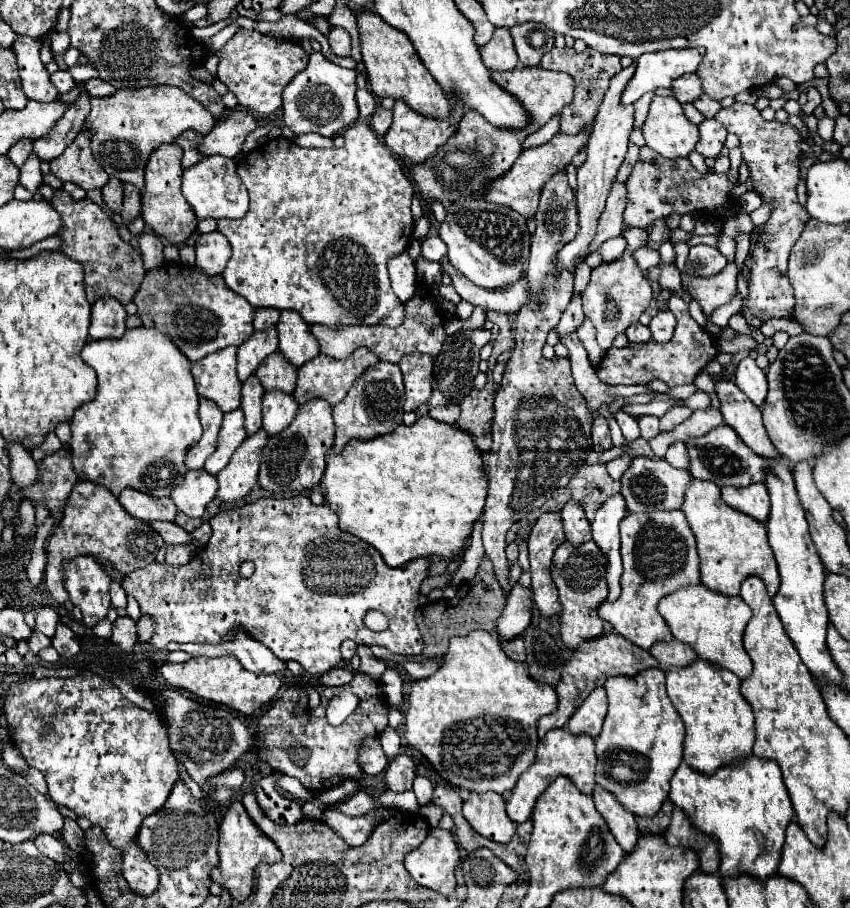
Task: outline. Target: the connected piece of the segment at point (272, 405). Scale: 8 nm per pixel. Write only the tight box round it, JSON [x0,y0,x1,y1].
[262,391,298,435]

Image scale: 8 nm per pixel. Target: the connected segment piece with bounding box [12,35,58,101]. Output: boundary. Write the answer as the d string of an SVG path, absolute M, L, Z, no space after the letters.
M18 35L12 45L12 51L16 53L16 61L20 67L22 89L28 99L56 101L58 91L52 85L50 75L40 61L40 47L40 39L24 39L22 35Z

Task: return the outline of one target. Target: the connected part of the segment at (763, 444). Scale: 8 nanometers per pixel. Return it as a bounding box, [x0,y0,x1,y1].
[716,381,780,459]

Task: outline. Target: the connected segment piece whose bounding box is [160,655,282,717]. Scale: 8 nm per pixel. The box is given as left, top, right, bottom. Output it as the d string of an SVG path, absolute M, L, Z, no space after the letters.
M232 655L226 657L192 657L186 663L164 663L162 665L162 677L178 689L186 689L190 693L196 693L198 697L204 697L208 701L226 705L234 711L240 711L242 715L252 715L262 705L270 703L278 689L282 687L282 681L278 675L256 675L250 671L244 671L240 661L236 661Z

